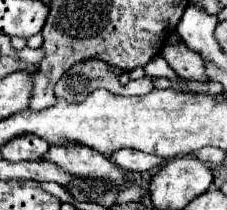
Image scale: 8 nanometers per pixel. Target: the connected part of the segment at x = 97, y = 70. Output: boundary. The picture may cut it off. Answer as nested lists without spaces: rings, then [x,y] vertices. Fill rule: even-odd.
[[[87,59],[83,63],[75,63],[55,85],[55,97],[65,99],[69,103],[83,101],[95,89],[109,89],[117,95],[145,95],[153,89],[151,77],[141,77],[129,81],[127,85],[119,83],[119,77],[109,71],[109,65],[99,59]]]

